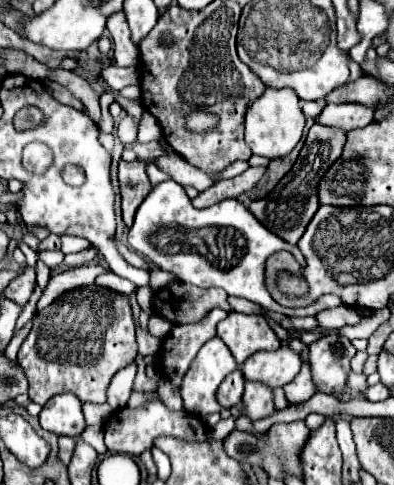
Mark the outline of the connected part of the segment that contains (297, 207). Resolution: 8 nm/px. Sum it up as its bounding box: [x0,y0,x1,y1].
[249,123,345,243]

